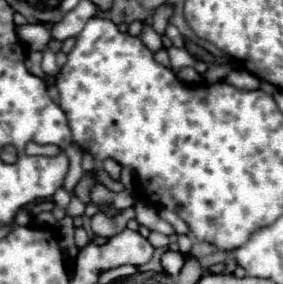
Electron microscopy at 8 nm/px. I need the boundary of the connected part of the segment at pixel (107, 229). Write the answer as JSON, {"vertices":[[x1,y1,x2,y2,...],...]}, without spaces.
{"vertices":[[133,207,131,209,127,209,127,211,123,211,121,215,117,215,117,217,107,217,105,213,95,213,93,217,91,217,91,229,93,229,93,233,95,235,101,235,101,237,111,237,111,235,115,235,117,231,119,231,119,225,125,225,129,219,133,219,135,217,135,211,133,211]]}

